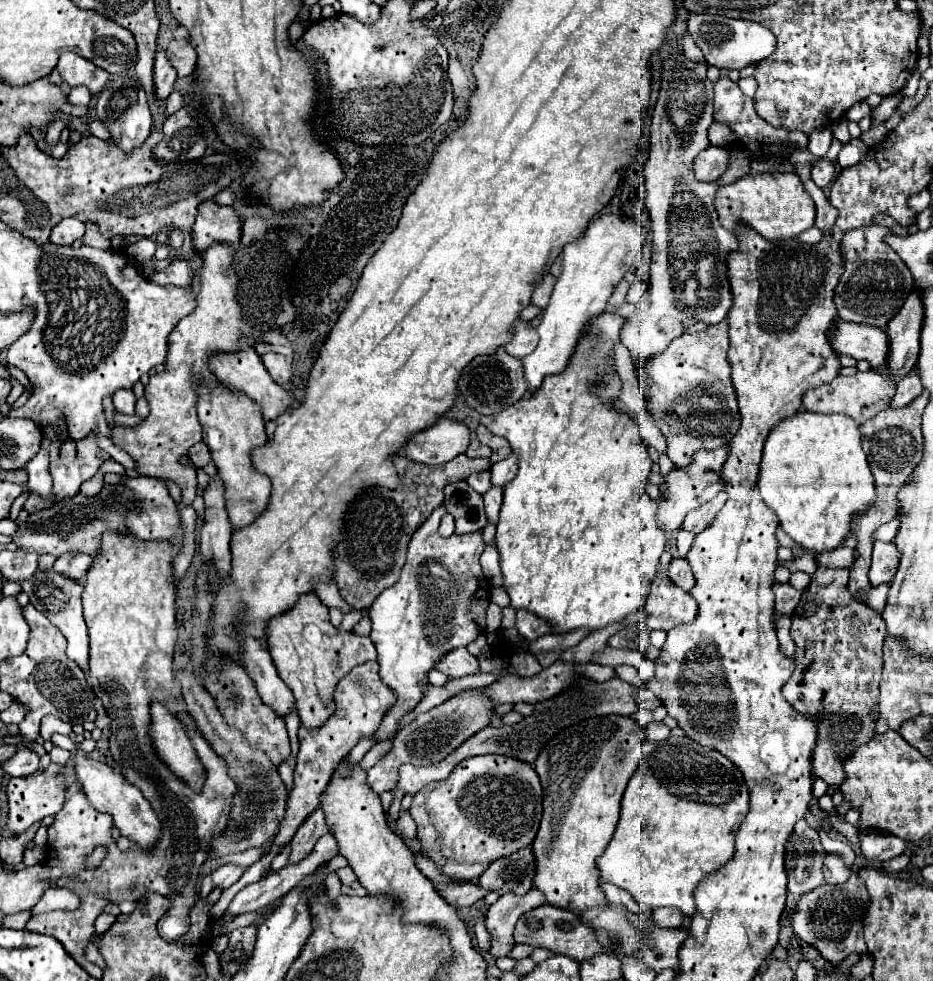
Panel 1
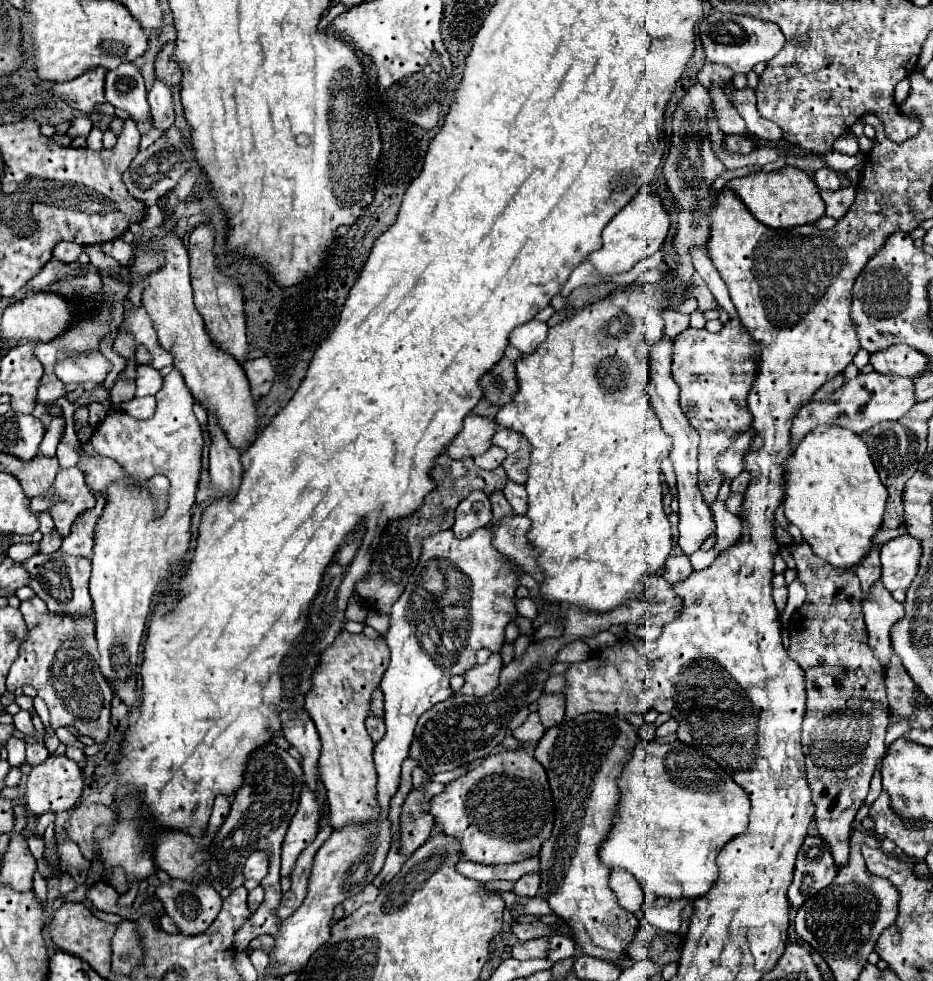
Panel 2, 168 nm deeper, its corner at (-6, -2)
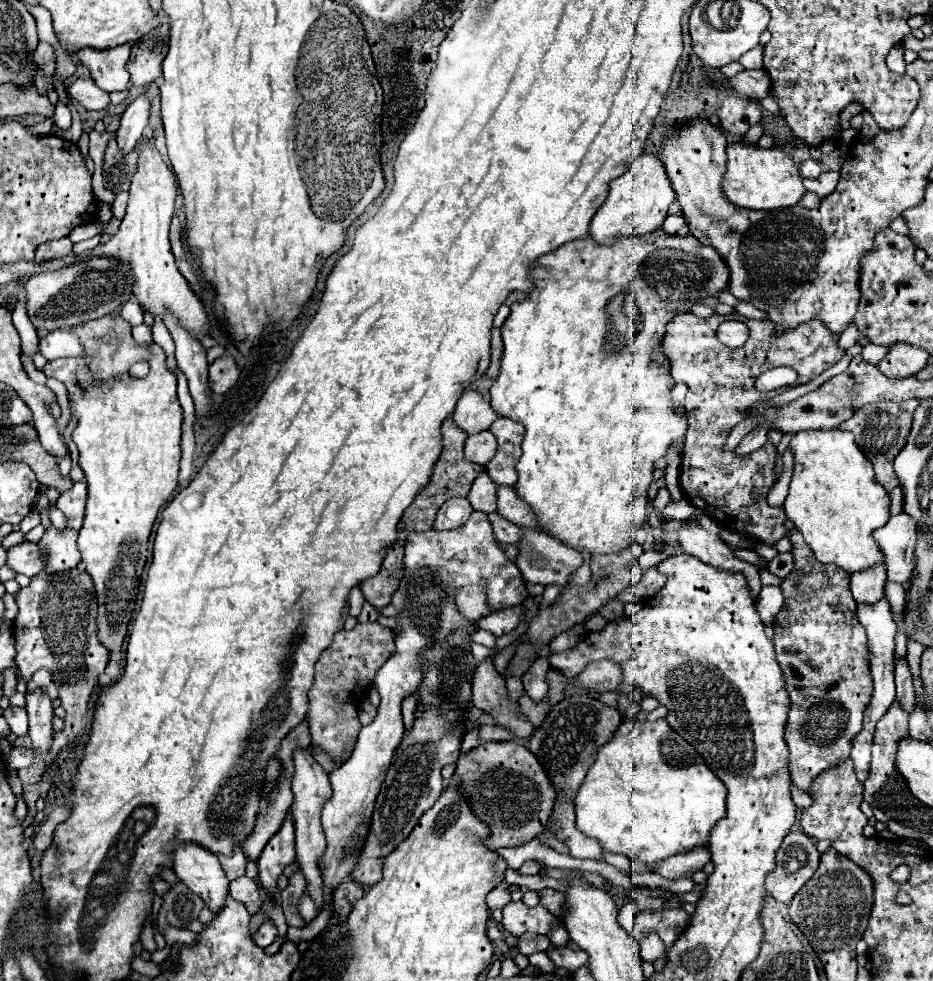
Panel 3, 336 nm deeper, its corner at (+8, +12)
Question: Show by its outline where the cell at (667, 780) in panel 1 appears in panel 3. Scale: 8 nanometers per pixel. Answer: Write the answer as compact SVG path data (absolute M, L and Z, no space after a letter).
M665 718L655 722L625 720L617 730L617 736L613 736L613 740L609 740L609 744L597 752L585 782L575 796L577 828L585 836L595 838L607 852L623 854L629 860L653 866L669 856L687 854L705 844L713 824L719 822L727 812L725 798L725 784L711 772L697 750L669 728Z

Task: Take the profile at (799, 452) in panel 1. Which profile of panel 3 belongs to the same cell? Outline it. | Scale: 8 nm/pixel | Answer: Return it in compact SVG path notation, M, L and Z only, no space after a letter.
M801 430L793 436L789 450L793 452L793 476L789 494L785 498L785 516L805 536L805 542L813 550L815 558L823 564L835 564L847 572L857 572L883 562L883 554L877 548L871 532L889 520L889 494L877 484L871 462L857 448L853 434L847 430Z

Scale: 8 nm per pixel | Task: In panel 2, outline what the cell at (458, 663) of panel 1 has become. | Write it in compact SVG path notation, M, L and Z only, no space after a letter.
M491 654L487 664L475 666L475 670L465 672L465 686L459 690L463 696L481 696L481 694L491 694L495 686L499 684L499 672L503 668L501 654Z

